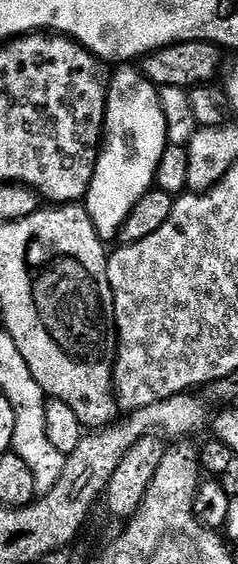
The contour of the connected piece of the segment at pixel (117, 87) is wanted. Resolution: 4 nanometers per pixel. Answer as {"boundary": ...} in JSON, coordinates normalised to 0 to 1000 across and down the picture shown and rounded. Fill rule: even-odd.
{"boundary":[[[542,112],[496,113],[458,138],[424,275],[408,282],[374,342],[349,358],[429,427],[471,429],[471,420],[479,426],[504,415],[576,362],[647,333],[668,289],[710,259],[702,204],[685,204],[676,158],[588,121]]]}

